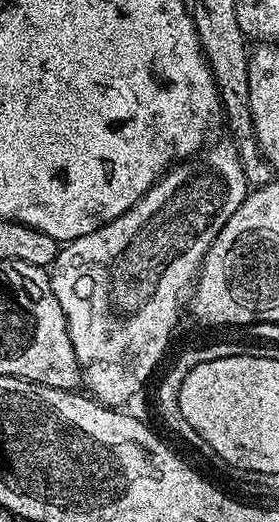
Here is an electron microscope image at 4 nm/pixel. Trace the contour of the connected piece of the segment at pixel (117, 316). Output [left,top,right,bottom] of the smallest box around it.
[49,140,246,408]

